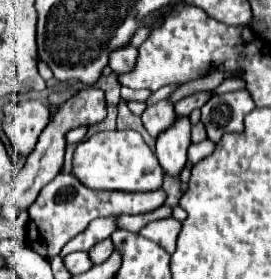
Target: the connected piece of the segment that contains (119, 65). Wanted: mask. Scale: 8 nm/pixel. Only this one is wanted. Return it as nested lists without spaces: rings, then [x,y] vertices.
[[[125,46],[123,50],[119,50],[119,52],[115,52],[115,54],[111,54],[111,68],[113,68],[113,72],[117,72],[117,74],[125,74],[125,72],[131,72],[133,70],[133,66],[135,66],[135,62],[137,62],[137,48],[133,48],[133,46]]]

